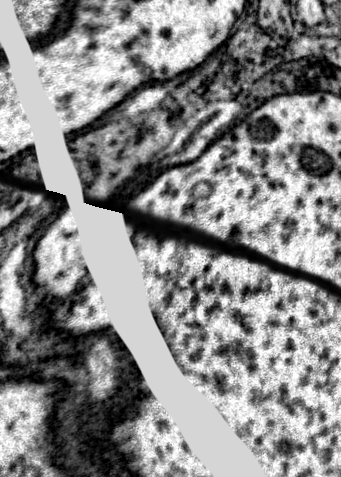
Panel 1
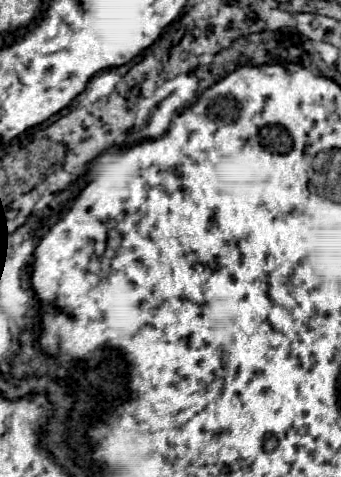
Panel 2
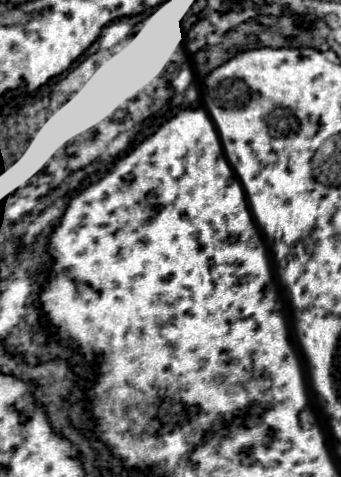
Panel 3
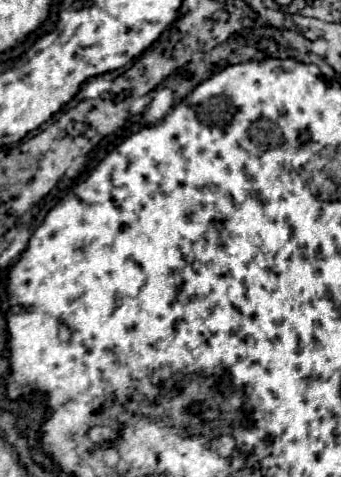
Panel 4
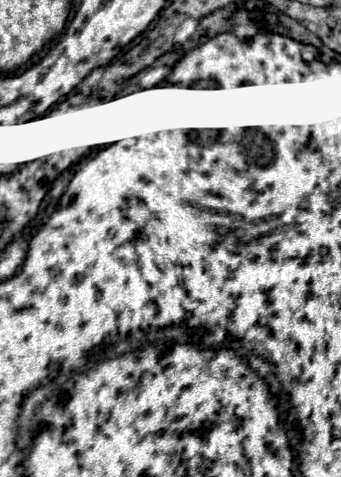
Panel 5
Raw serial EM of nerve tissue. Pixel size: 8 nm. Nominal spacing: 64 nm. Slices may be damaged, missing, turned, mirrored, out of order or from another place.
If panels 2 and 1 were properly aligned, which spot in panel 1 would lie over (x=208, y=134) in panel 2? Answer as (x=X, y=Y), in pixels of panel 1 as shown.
(x=244, y=153)

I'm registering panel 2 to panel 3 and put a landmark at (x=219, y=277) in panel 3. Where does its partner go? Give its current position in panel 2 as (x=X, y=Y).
(x=188, y=302)

